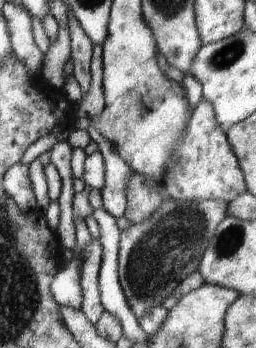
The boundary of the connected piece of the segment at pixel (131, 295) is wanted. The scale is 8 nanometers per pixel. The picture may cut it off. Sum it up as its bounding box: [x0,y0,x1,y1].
[118,196,229,320]

